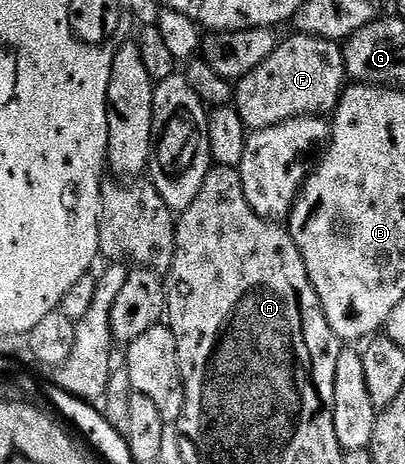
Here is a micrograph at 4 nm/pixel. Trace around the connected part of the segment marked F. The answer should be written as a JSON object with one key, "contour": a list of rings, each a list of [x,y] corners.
{"contour":[[[294,34],[291,40],[283,39],[278,49],[264,62],[260,62],[256,70],[252,70],[252,74],[256,74],[256,71],[260,72],[260,80],[268,80],[268,84],[270,80],[282,80],[282,94],[260,96],[260,98],[282,98],[282,117],[286,120],[333,113],[338,107],[336,94],[343,94],[344,89],[339,84],[334,88],[332,80],[338,76],[338,72],[340,78],[348,78],[346,67],[340,66],[340,59],[336,60],[341,56],[332,56],[333,44],[335,44],[333,40],[301,34]]]}

